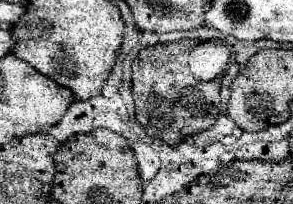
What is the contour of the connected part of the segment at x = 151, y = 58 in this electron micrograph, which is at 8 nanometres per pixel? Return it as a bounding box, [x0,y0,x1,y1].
[131,41,219,145]

